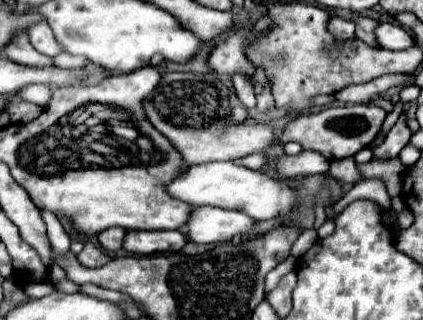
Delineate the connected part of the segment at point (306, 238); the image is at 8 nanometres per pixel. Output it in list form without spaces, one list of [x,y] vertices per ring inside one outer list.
[[[314,228],[304,230],[304,232],[298,236],[298,240],[294,242],[294,246],[292,246],[292,256],[294,256],[294,258],[304,256],[304,254],[314,246],[316,240],[318,240],[318,236],[316,236],[316,230],[314,230]]]

